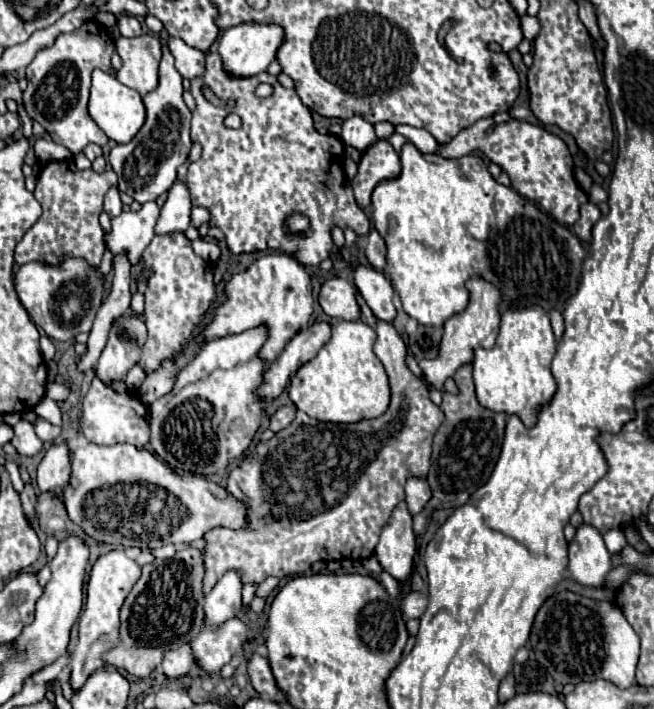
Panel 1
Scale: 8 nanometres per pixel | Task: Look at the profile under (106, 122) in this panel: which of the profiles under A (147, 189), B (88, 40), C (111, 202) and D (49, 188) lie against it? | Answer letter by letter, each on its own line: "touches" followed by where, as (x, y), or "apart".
A: touches (140, 127)
B: touches (89, 98)
C: apart
D: apart

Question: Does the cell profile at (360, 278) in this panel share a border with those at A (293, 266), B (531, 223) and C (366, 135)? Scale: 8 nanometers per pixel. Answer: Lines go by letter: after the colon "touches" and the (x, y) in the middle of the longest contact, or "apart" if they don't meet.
A: apart
B: touches (391, 283)
C: apart

